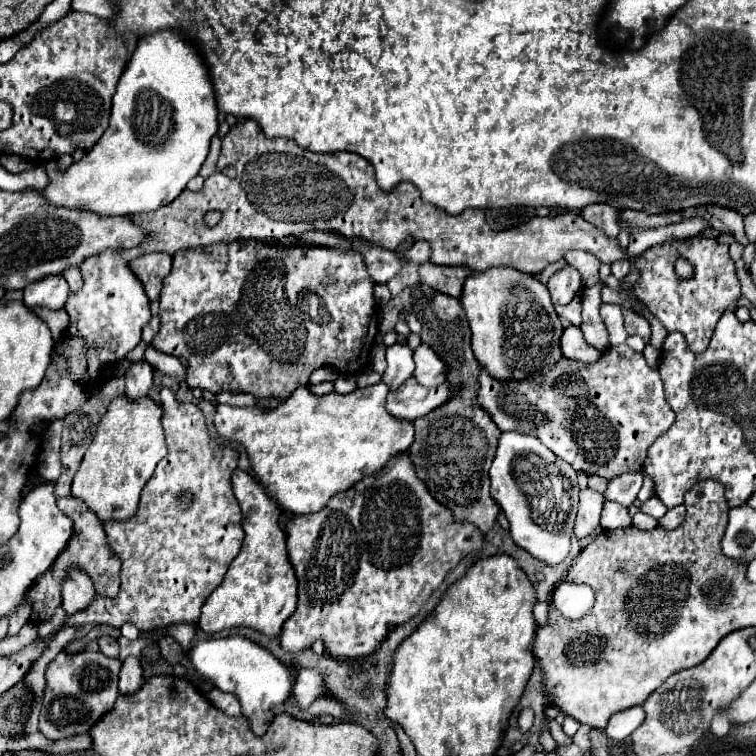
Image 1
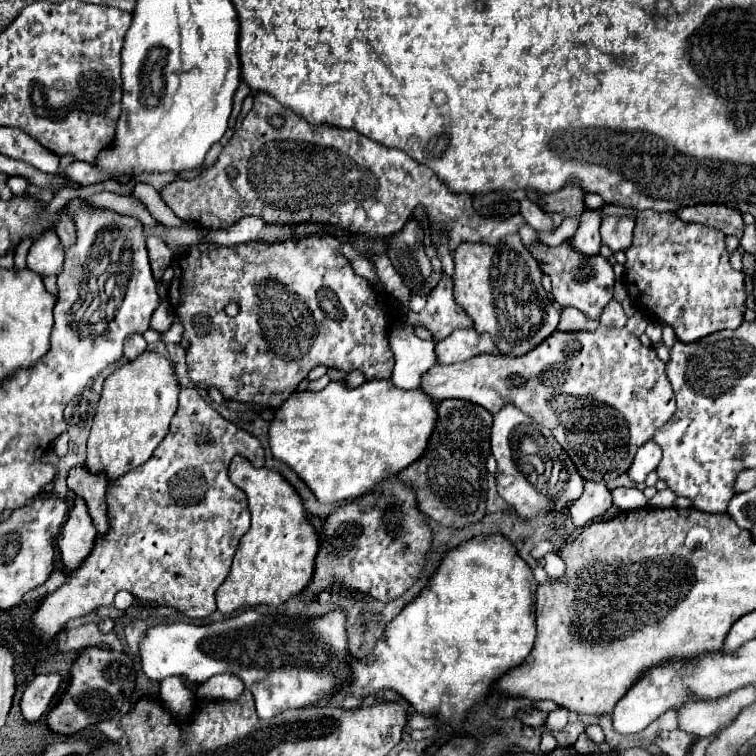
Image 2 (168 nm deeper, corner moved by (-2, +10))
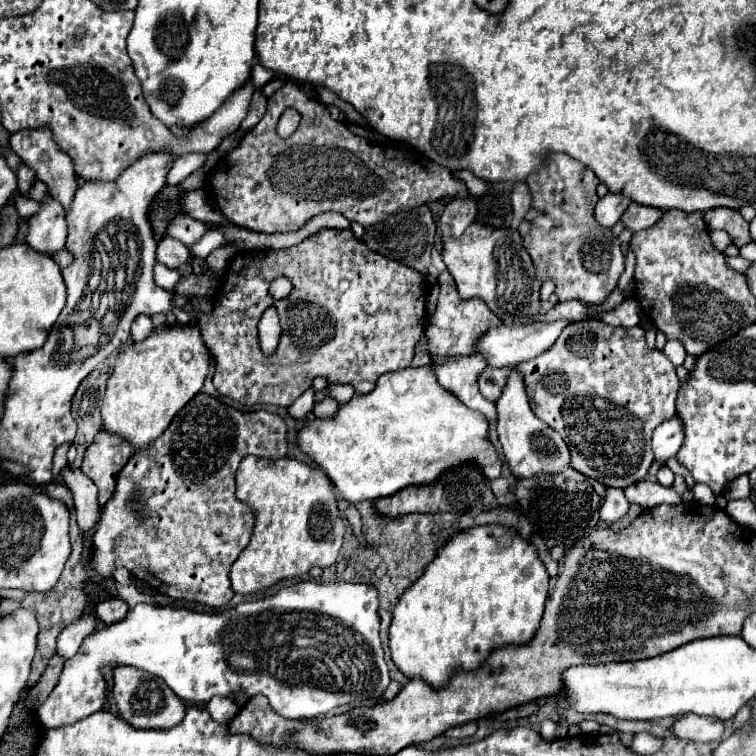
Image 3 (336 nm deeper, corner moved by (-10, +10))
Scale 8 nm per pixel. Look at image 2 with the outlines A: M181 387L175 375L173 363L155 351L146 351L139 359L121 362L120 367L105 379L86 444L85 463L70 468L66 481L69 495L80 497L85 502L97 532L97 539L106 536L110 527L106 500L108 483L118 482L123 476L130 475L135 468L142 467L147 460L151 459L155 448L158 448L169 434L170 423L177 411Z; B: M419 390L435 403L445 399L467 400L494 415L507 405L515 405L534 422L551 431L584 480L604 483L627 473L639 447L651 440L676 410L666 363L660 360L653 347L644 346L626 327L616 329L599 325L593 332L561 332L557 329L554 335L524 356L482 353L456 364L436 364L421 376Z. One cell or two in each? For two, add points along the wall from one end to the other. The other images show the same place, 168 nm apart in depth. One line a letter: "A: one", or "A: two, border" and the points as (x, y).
A: two, border (84, 464), (92, 474), (101, 474), (108, 482)
B: one

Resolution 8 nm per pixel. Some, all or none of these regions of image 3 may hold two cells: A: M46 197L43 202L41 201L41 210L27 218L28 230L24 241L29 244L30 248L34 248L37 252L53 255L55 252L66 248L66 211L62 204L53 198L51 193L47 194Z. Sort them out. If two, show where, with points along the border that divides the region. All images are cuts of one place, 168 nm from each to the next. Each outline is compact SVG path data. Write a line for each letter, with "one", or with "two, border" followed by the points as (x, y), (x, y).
A: one

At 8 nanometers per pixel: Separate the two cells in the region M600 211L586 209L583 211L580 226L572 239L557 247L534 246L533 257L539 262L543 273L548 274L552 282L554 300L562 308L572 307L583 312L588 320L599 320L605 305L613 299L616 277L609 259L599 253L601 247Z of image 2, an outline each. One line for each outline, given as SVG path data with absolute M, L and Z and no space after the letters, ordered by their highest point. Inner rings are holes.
M586 209L583 211L577 233L571 239L572 251L578 255L595 257L600 255L601 247L600 225L602 216L600 211Z
M571 239L557 247L534 246L533 257L539 262L543 273L548 274L552 282L554 300L562 308L572 307L583 312L588 320L599 320L605 305L613 299L616 277L609 259L602 255L582 256L572 251Z

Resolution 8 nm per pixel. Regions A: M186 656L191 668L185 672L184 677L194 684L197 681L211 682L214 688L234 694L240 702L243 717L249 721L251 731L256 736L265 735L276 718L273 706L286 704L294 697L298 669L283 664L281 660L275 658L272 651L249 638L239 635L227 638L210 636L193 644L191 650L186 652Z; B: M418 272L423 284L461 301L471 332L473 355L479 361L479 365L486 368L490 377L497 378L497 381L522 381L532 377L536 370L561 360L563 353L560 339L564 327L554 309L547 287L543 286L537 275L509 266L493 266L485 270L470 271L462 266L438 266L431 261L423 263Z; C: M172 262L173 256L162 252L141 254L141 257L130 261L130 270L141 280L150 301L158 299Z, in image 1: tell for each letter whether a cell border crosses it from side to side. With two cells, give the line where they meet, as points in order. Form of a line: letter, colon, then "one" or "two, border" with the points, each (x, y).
A: one
B: two, border (470, 271), (462, 283), (458, 298)
C: one

